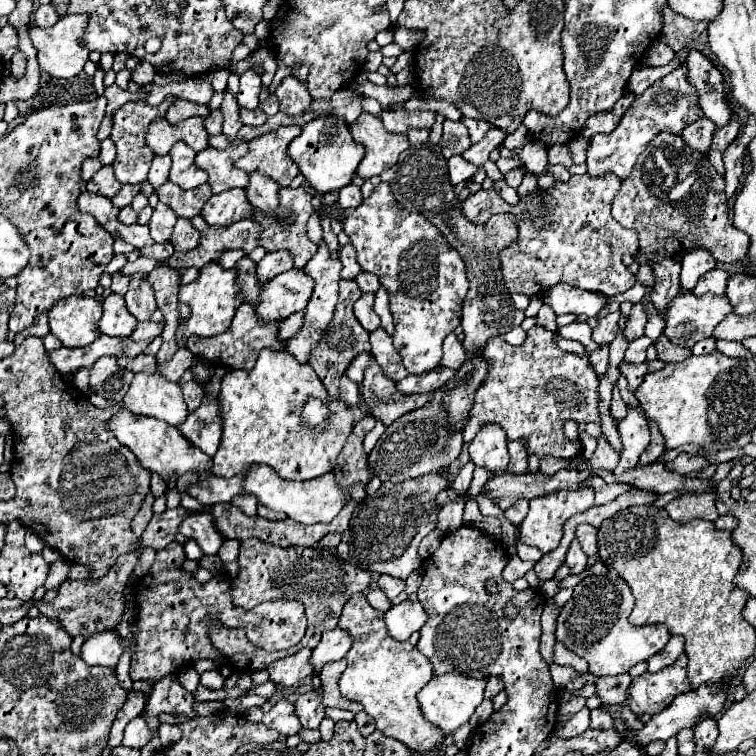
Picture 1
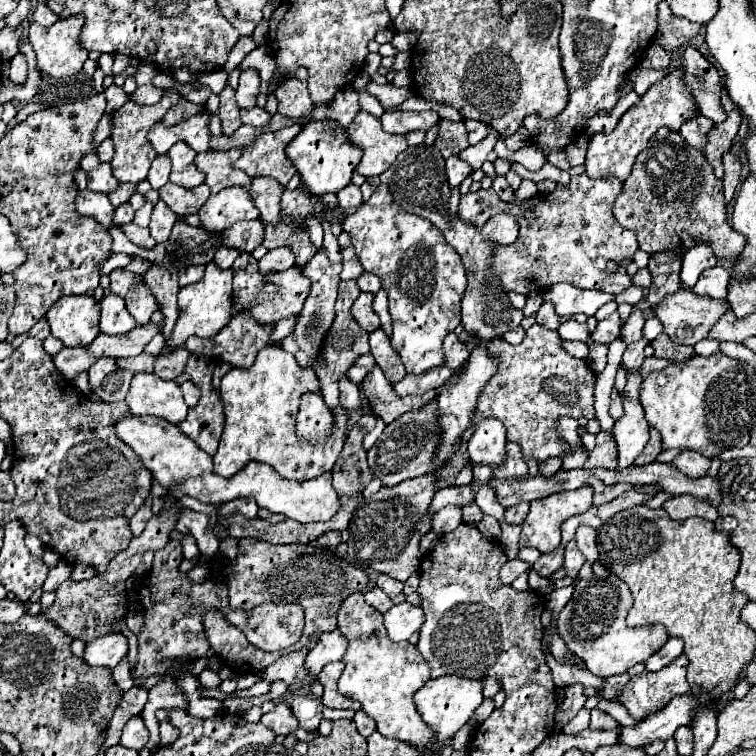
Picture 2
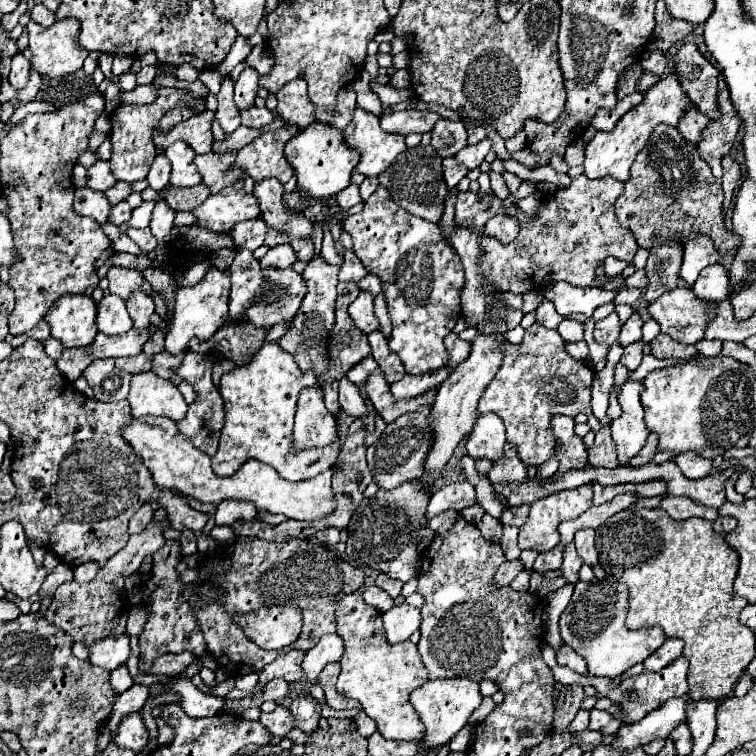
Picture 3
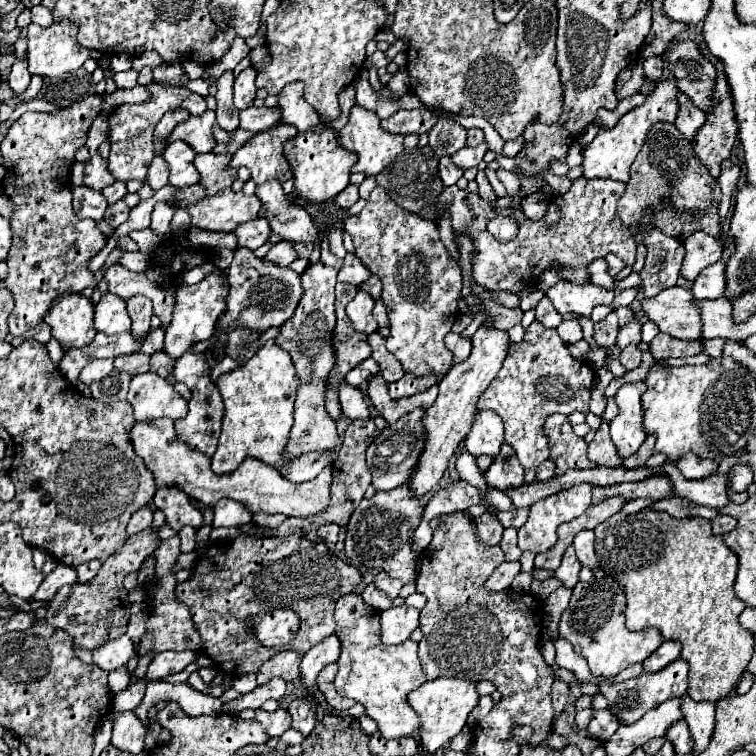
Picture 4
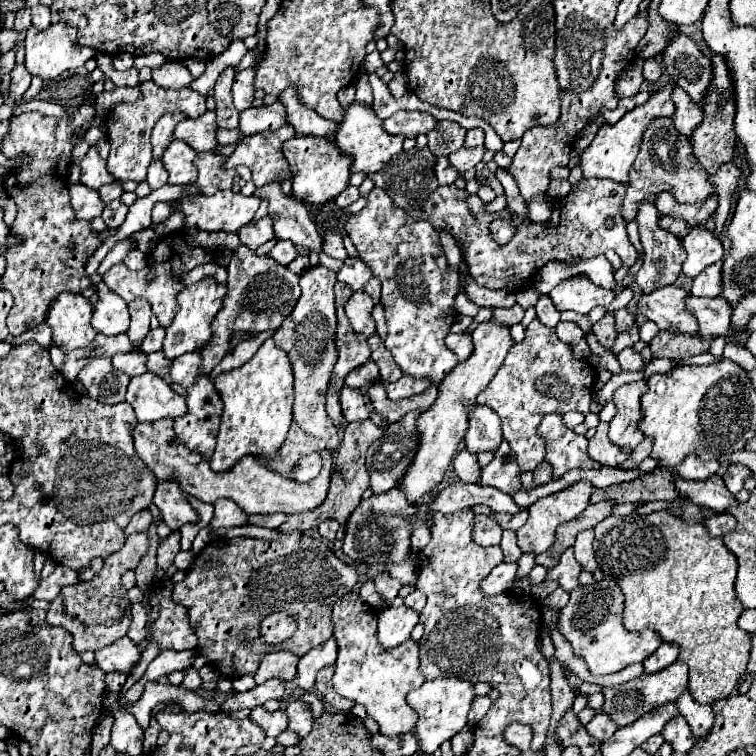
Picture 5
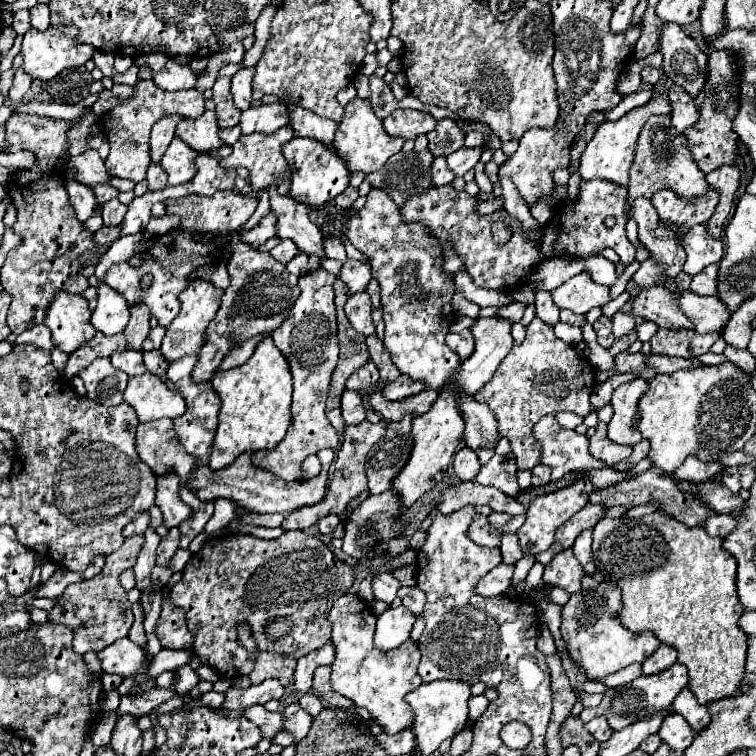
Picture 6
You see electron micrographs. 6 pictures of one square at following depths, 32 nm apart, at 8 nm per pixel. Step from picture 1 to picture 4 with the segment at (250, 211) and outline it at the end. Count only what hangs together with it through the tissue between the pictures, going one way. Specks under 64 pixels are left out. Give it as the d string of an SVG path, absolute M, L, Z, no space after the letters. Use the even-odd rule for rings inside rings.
M226 188L186 206L184 210L190 214L190 226L214 232L234 232L240 224L256 218L260 206L258 196L244 196L242 192Z

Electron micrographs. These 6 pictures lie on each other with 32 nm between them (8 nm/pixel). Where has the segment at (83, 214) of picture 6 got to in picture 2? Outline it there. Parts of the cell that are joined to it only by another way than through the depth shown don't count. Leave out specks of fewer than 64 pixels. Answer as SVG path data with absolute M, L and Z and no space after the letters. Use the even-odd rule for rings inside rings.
M80 190L78 196L76 196L76 212L96 218L104 228L112 226L114 206L110 204L108 196L100 196L98 192Z

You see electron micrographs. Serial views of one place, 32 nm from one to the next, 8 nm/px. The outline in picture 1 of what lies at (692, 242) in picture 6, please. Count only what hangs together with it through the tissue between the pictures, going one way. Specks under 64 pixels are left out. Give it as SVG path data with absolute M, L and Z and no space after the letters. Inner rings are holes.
M696 248L696 252L688 252L682 258L682 272L680 272L680 284L684 290L692 290L702 274L716 268L716 260L712 260L712 254L706 248Z

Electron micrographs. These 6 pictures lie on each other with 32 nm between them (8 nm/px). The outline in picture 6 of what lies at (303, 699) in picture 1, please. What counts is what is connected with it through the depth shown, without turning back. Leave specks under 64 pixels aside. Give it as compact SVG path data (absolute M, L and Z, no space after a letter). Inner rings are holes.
M290 704L284 708L284 732L294 736L294 742L300 742L310 730L312 716L304 712L298 704Z

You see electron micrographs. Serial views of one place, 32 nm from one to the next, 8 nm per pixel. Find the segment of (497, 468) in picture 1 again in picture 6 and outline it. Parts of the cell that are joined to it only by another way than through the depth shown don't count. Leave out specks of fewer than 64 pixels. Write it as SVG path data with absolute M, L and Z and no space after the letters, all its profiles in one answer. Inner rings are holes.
M460 394L458 408L460 408L464 422L466 422L464 440L472 450L492 446L498 442L500 434L496 430L496 418L486 404L476 402L472 396Z

